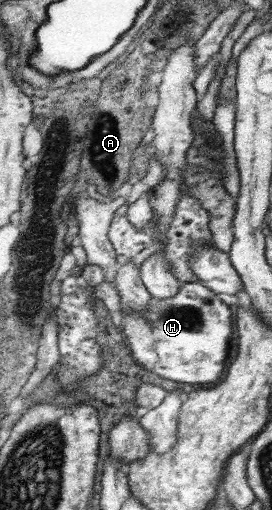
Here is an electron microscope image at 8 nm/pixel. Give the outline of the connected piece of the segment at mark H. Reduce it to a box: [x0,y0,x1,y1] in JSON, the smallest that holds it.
[114,283,236,386]

